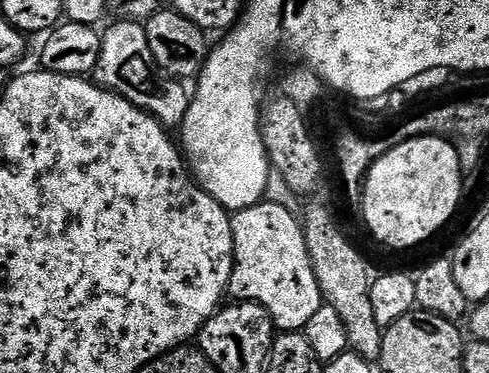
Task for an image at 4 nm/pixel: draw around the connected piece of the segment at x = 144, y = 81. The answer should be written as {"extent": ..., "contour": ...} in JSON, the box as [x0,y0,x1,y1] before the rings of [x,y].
{"extent":[93,21,191,129],"contour":[[[115,21],[108,31],[102,32],[101,57],[93,72],[94,82],[106,91],[115,91],[123,95],[134,107],[147,111],[168,129],[182,128],[185,113],[191,104],[191,95],[182,82],[170,77],[157,76],[153,49],[149,49],[149,37],[145,37],[145,26],[139,21]]]}

